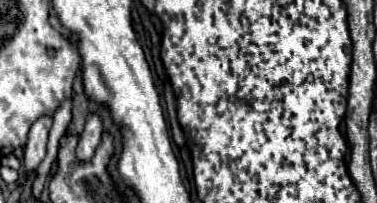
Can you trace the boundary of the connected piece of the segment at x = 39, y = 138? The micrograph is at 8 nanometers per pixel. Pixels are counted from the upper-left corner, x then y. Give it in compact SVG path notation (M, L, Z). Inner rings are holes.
M43 115L29 129L29 139L27 139L27 145L25 145L25 167L29 171L35 171L45 157L47 135L49 135L51 123L53 123L53 119L49 115Z

